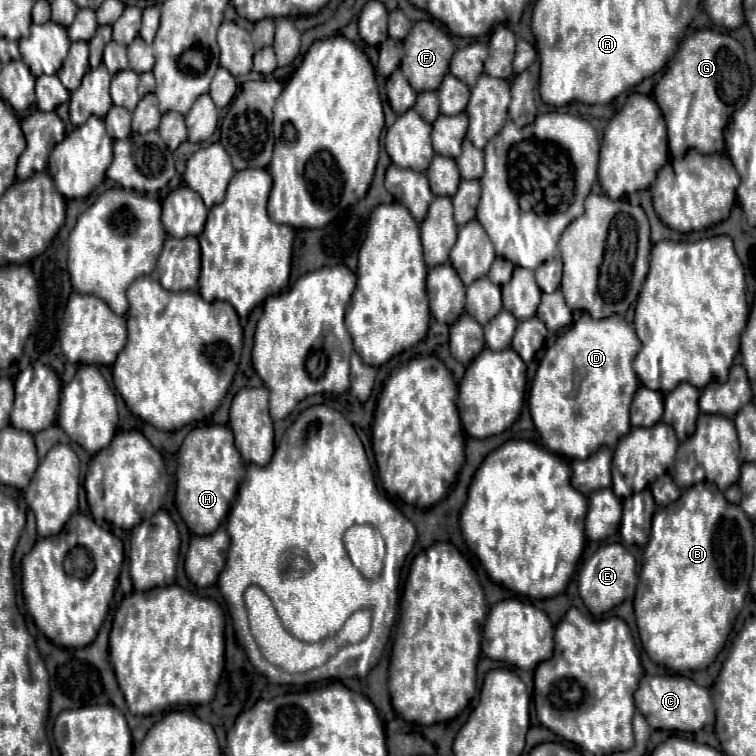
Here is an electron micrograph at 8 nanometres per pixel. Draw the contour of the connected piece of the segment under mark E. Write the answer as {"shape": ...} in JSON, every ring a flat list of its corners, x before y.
{"shape":[[610,543,600,547,580,569,578,573,578,591,586,607,592,615,602,615,622,601,630,599,636,589,636,561,634,557,620,545]]}

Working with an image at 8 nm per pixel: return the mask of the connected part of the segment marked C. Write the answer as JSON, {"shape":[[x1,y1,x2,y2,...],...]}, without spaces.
{"shape":[[644,675,640,679,638,691,634,693,636,709,646,717,648,725,652,729,664,729,664,731,700,731,704,725,714,723,714,703,710,697,710,691,696,685,692,679,682,675]]}

